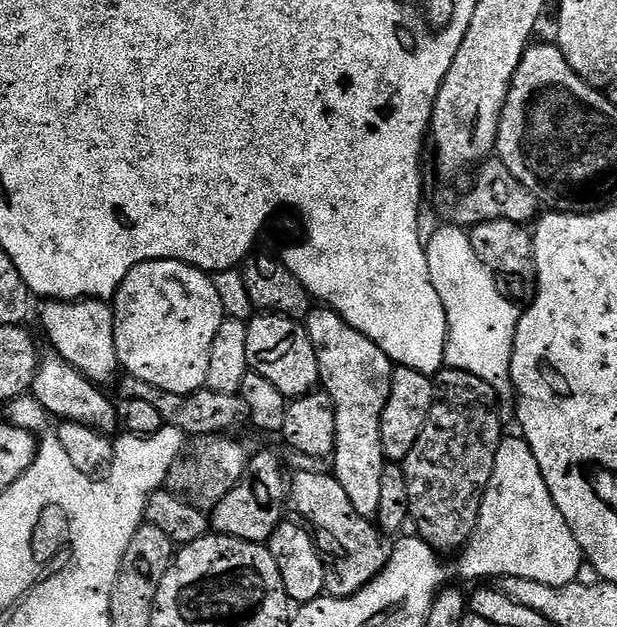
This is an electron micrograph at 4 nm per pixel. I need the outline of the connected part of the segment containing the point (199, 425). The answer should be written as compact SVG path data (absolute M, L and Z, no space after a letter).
M124 375L121 378L120 393L124 396L125 402L141 400L150 403L159 412L165 425L178 427L178 431L182 431L189 438L228 435L236 431L232 429L238 428L242 423L245 424L244 401L237 394L223 393L205 387L193 393L178 395L174 391L162 391L131 375Z

